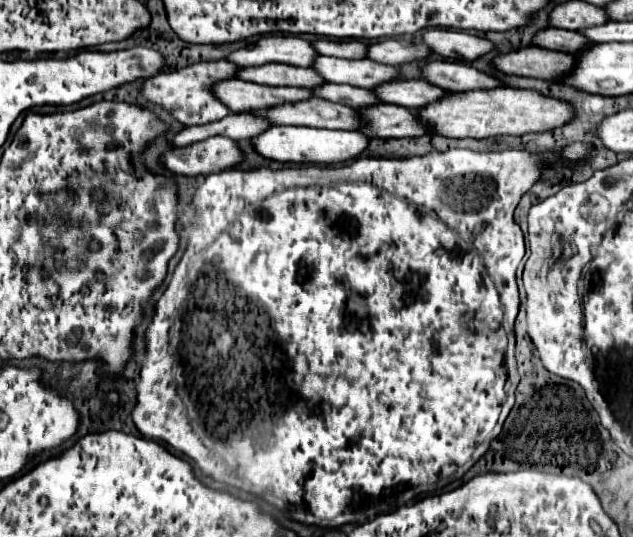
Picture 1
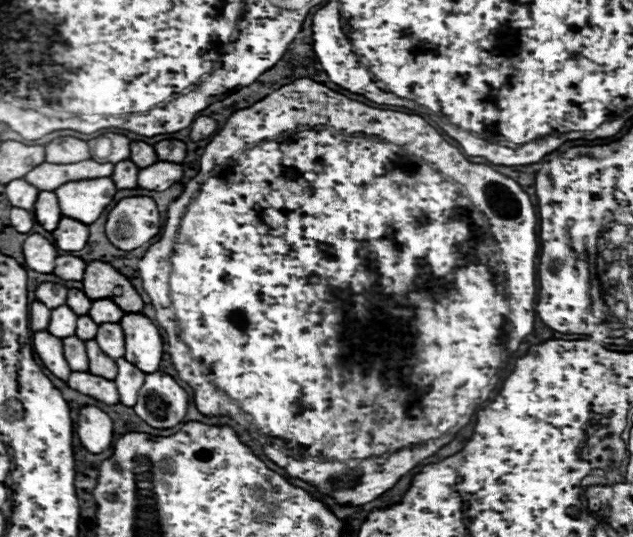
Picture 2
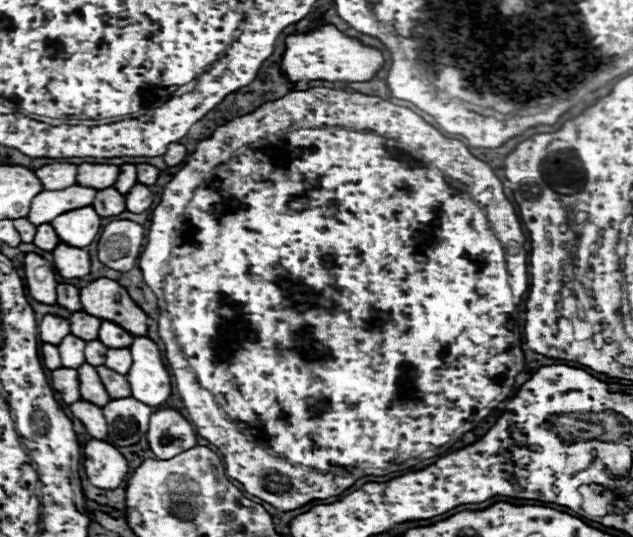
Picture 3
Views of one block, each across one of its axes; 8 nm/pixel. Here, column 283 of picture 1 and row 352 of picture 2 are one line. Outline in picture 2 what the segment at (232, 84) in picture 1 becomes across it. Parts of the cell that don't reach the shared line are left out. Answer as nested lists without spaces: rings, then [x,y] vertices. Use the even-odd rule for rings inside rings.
[[[94,340],[86,342],[86,352],[88,352],[88,370],[90,370],[90,374],[96,374],[96,376],[102,376],[102,378],[108,378],[108,380],[116,378],[116,372],[118,372],[116,362],[110,356],[106,356]]]

